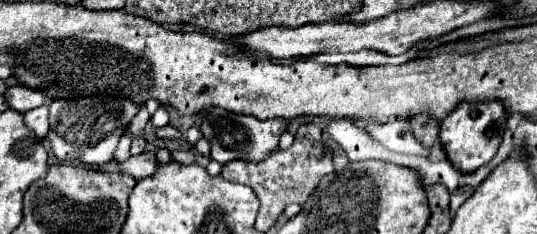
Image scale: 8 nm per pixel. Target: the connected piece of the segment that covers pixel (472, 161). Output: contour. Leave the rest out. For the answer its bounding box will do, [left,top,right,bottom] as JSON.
[441,99,507,173]

